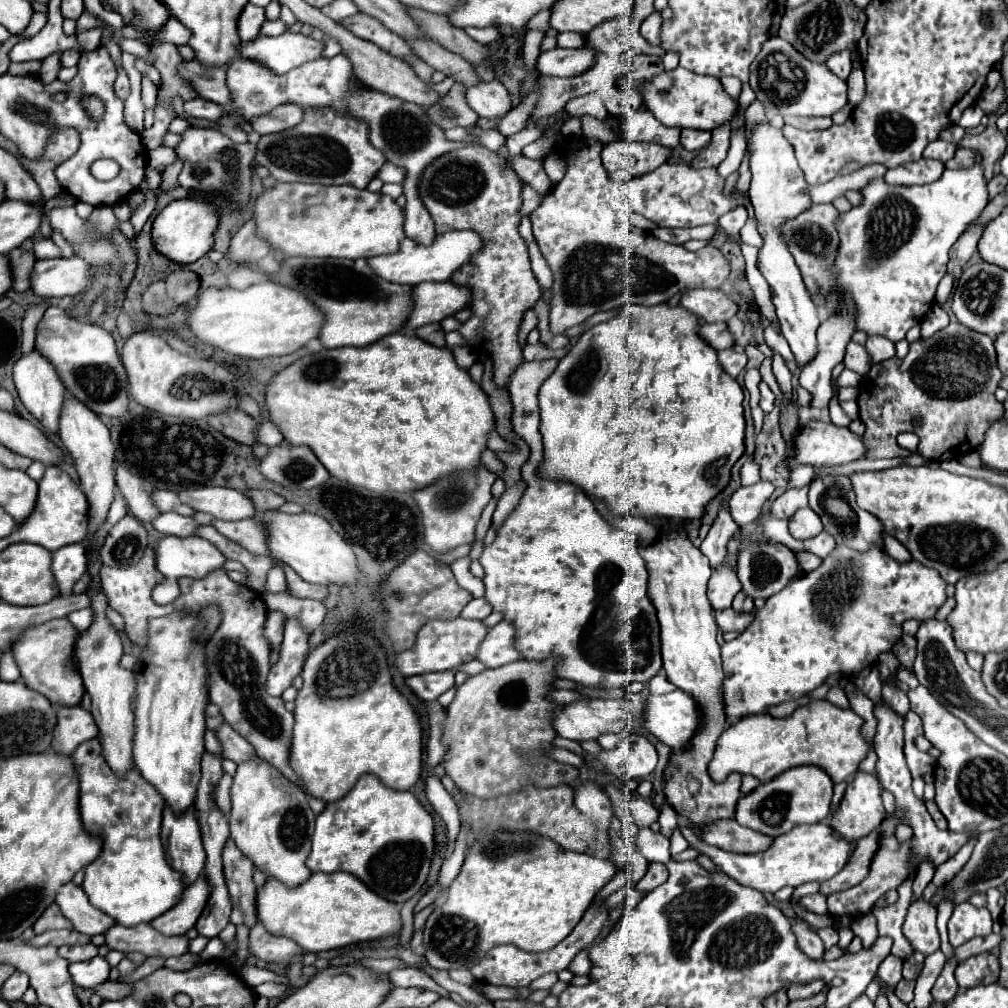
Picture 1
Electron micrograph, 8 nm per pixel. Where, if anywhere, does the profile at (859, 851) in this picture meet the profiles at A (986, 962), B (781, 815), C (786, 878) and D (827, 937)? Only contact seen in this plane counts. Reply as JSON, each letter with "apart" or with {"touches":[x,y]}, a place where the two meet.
{"A":"apart","B":"apart","C":{"touches":[842,867]},"D":"apart"}

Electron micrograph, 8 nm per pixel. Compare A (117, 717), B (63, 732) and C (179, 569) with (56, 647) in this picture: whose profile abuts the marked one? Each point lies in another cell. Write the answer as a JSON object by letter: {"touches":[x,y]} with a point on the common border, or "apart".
{"A":{"touches":[82,680]},"B":{"touches":[67,704]},"C":"apart"}

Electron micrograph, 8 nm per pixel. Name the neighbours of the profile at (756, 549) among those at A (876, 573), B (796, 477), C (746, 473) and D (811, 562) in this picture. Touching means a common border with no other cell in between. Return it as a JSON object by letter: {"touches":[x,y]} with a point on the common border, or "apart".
{"A":{"touches":[778,591]},"B":"apart","C":"apart","D":{"touches":[796,560]}}

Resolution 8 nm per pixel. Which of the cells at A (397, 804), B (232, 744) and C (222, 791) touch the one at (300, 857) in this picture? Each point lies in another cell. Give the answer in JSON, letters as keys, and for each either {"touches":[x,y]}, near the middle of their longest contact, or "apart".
{"A":{"touches":[310,847]},"B":{"touches":[248,761]},"C":{"touches":[230,795]}}

